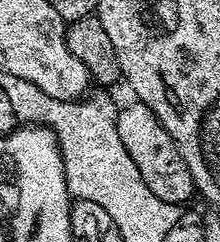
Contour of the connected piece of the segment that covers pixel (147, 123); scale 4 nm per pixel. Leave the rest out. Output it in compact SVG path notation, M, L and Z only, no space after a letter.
M140 102L132 103L126 108L122 107L117 114L119 138L123 138L123 147L127 154L131 154L131 162L135 162L139 174L143 174L143 182L147 182L147 190L151 190L159 202L188 205L188 200L195 196L195 189L191 170L187 170L187 162L183 162L171 134L163 130L153 111Z

